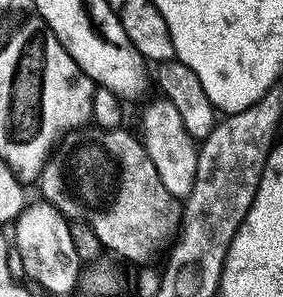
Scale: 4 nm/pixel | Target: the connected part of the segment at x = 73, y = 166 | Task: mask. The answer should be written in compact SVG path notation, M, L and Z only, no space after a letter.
M99 129L67 134L43 167L41 198L55 207L63 220L75 219L89 228L98 211L110 211L110 207L114 207L114 199L118 199L118 191L122 191L122 163L118 163L118 155L106 147L106 139L110 139L110 131Z

